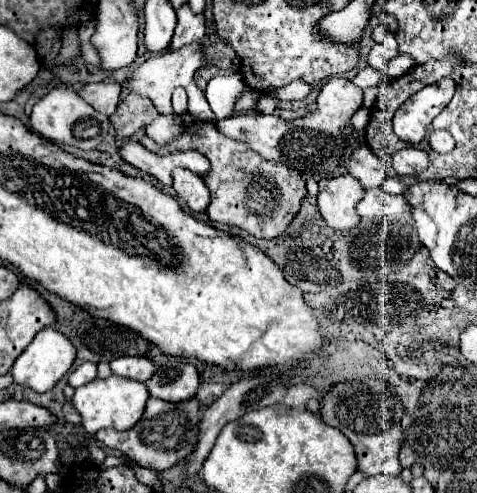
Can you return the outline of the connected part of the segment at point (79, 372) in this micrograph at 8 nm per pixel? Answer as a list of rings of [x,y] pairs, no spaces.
[[[85,362],[85,364],[81,364],[81,366],[69,376],[69,384],[71,384],[73,388],[77,388],[77,386],[83,386],[83,384],[95,380],[95,378],[97,378],[97,364]]]

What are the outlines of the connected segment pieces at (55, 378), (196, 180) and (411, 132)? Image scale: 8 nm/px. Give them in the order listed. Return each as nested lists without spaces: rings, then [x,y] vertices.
[[[45,328],[33,338],[33,342],[15,360],[11,368],[11,376],[15,384],[21,384],[25,388],[31,388],[43,394],[43,392],[49,392],[61,380],[61,376],[73,366],[73,360],[75,360],[75,348],[69,344],[69,340],[61,332],[53,328]]]
[[[183,168],[173,172],[173,190],[193,212],[205,212],[211,202],[205,182],[197,174]]]
[[[449,77],[441,78],[429,88],[423,88],[421,92],[413,94],[395,112],[395,134],[407,144],[417,144],[427,134],[427,128],[433,118],[451,102],[454,94],[455,81]]]

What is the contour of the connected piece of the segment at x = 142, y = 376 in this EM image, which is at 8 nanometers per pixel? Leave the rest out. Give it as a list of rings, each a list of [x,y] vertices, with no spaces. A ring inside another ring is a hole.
[[[121,356],[111,362],[111,370],[115,376],[147,382],[149,376],[153,376],[155,372],[155,364],[145,356]]]

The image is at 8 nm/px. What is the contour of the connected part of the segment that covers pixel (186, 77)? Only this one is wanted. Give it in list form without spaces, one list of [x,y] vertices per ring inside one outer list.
[[[189,44],[189,48],[181,48],[181,52],[165,52],[165,54],[155,54],[149,56],[143,64],[139,64],[133,72],[129,72],[125,84],[129,86],[131,92],[139,94],[139,96],[147,96],[149,100],[153,100],[153,104],[157,106],[157,110],[161,114],[169,114],[169,106],[171,106],[171,94],[177,86],[187,90],[189,96],[189,104],[193,106],[193,110],[189,110],[189,114],[193,116],[193,120],[201,120],[201,122],[209,122],[215,120],[207,98],[203,94],[203,90],[195,84],[195,72],[205,64],[205,56],[203,50]]]

